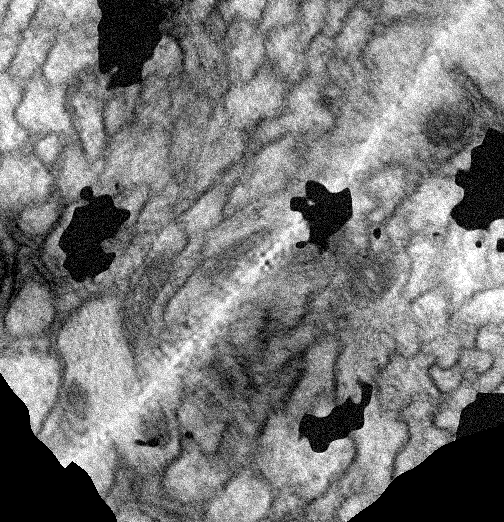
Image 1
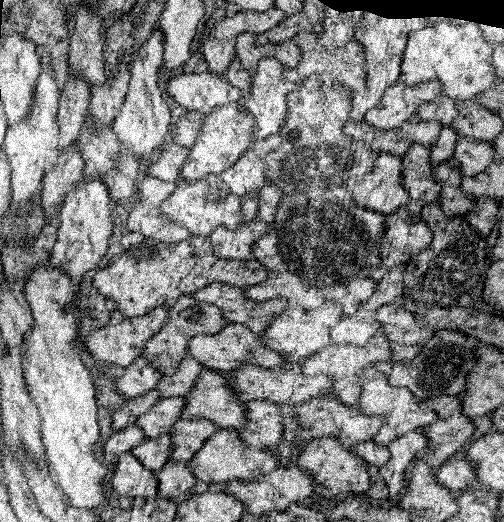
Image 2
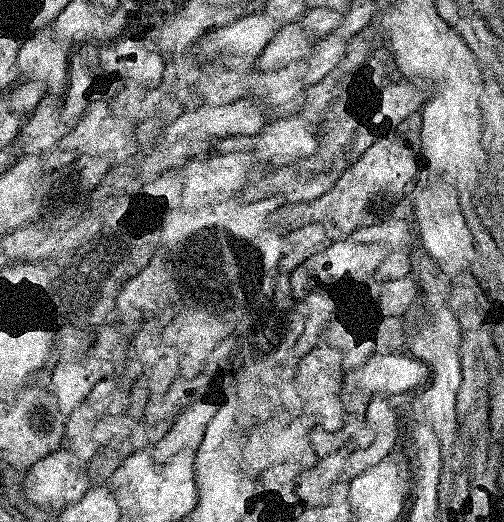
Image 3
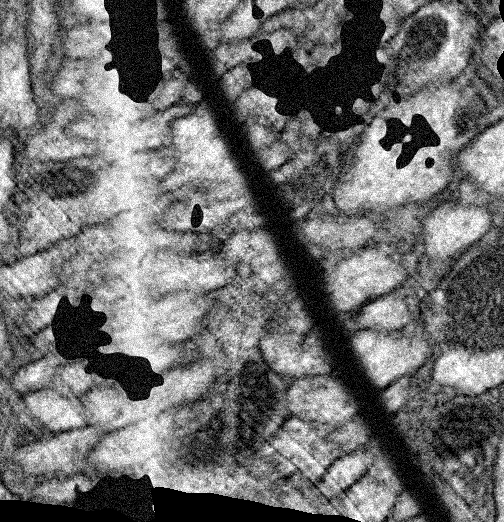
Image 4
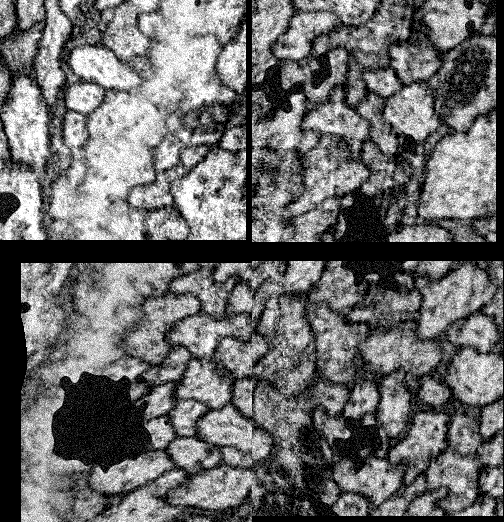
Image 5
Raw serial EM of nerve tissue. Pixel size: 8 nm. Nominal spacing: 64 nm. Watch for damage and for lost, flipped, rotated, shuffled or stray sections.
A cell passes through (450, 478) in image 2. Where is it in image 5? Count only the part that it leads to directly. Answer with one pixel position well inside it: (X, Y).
(434, 393)

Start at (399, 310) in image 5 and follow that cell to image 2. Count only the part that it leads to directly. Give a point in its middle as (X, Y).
(443, 368)

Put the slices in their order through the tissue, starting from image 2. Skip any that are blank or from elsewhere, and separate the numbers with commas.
2, 3, 1, 4, 5

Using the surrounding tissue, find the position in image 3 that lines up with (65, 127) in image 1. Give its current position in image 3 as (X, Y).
(58, 76)

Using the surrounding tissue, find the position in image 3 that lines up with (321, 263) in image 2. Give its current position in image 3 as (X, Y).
(213, 251)

